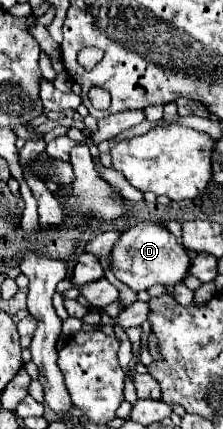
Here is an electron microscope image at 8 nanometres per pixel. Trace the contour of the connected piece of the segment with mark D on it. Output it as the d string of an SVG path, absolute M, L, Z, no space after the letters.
M139 223L127 229L111 253L111 267L115 277L133 291L145 291L147 287L157 283L165 287L179 283L187 275L189 261L189 255L177 243L175 235L159 223Z

